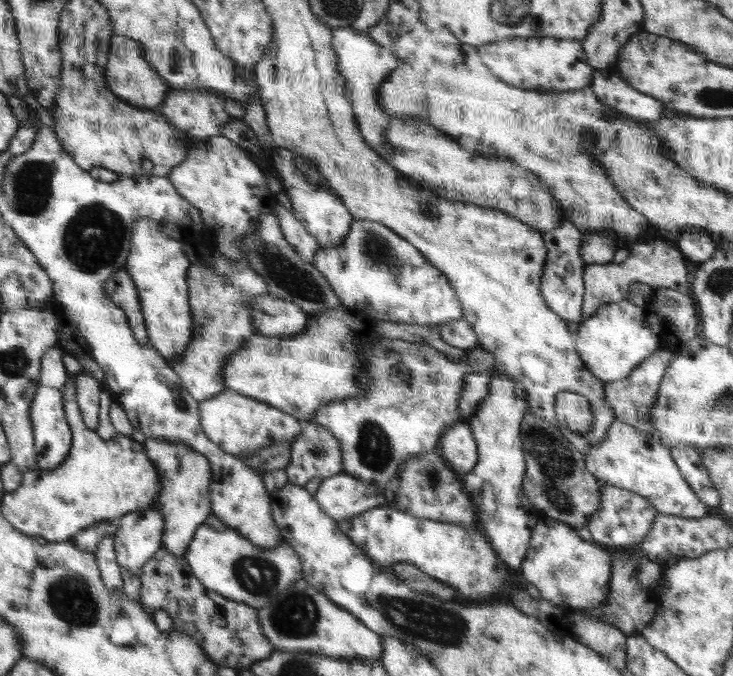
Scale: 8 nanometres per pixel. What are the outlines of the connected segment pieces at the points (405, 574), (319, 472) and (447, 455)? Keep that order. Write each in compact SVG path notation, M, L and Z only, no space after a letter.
M396 563L390 566L398 579L404 581L411 589L421 593L432 594L442 601L457 599L456 589L438 579L432 578L410 563Z
M305 421L303 432L298 438L295 438L293 443L290 462L284 468L288 482L304 487L312 478L321 478L322 480L342 473L342 449L340 449L340 442L328 428Z
M466 421L457 422L446 430L438 448L450 468L460 476L470 472L479 461L476 440Z

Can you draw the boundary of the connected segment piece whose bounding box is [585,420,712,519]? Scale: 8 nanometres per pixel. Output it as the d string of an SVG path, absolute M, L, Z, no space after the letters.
M615 420L606 439L590 446L590 452L585 456L585 466L600 482L642 496L658 513L698 519L708 516L712 509L703 504L690 488L674 462L670 449L656 437L642 434L628 424Z

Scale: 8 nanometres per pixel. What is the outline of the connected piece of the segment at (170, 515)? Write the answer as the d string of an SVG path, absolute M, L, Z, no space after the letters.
M146 438L144 448L148 458L156 464L156 471L162 479L160 495L150 508L150 510L160 512L164 519L162 547L172 552L172 555L183 556L190 540L194 538L194 532L211 516L210 461L182 442Z

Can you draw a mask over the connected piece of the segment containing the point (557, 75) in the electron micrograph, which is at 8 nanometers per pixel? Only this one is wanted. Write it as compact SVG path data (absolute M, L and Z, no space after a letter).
M513 38L486 44L477 51L495 77L516 88L564 92L582 90L594 82L595 68L586 61L582 41L578 39Z

